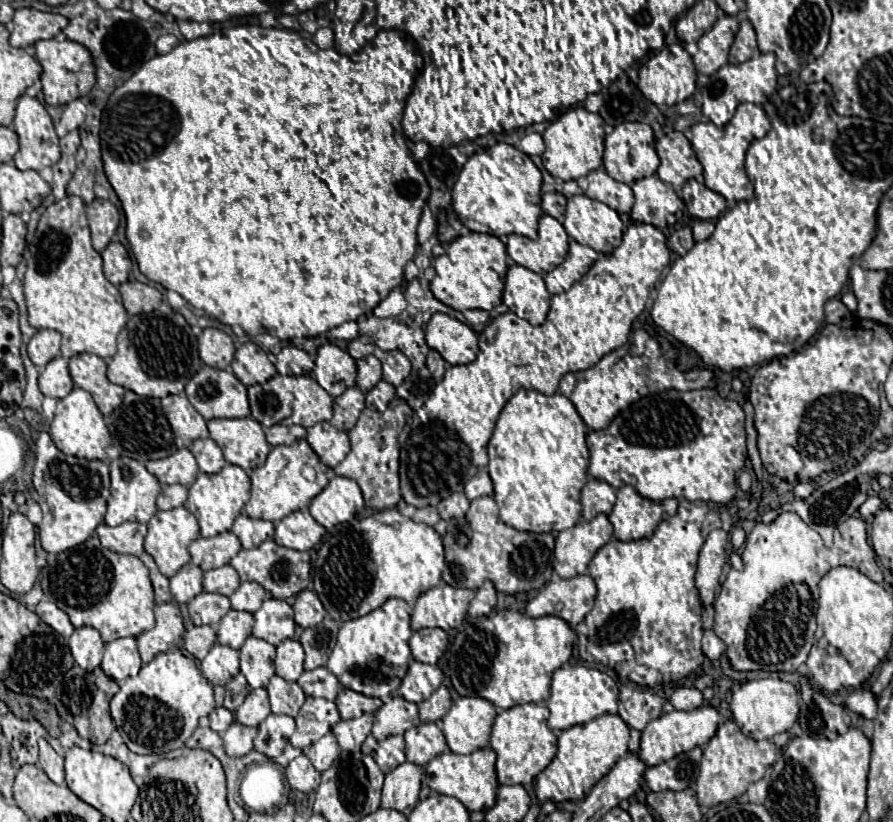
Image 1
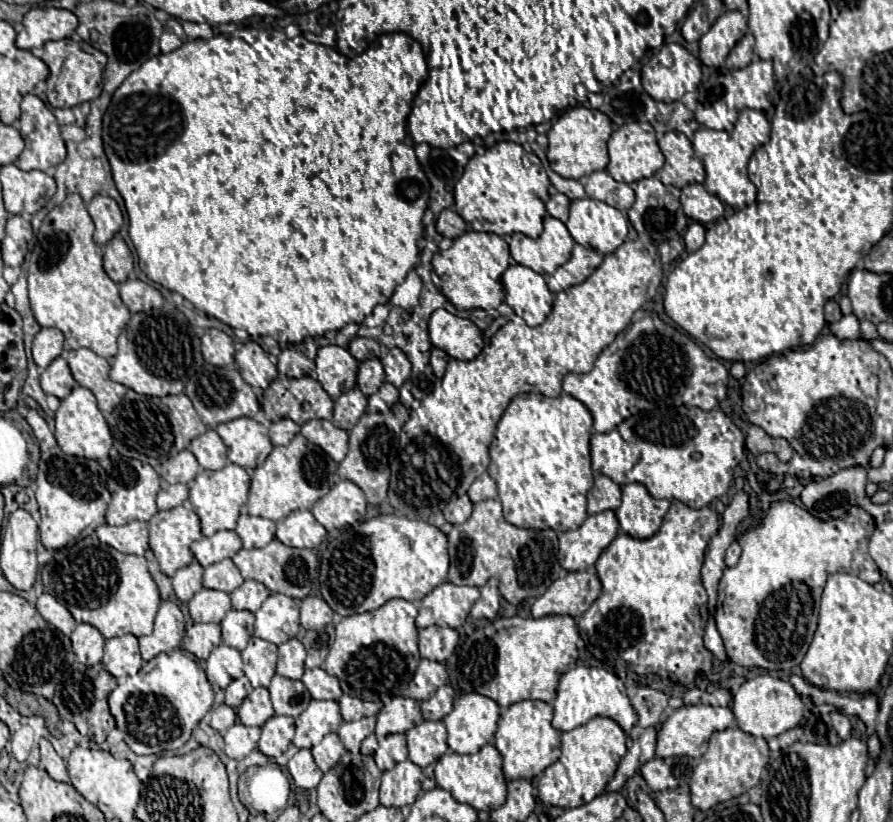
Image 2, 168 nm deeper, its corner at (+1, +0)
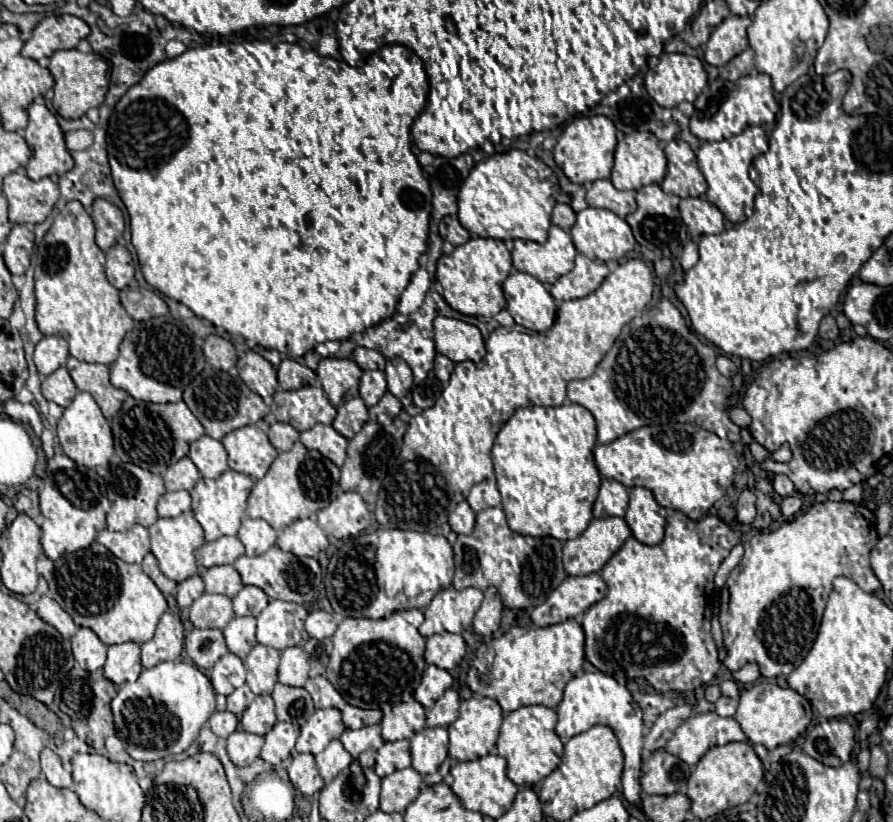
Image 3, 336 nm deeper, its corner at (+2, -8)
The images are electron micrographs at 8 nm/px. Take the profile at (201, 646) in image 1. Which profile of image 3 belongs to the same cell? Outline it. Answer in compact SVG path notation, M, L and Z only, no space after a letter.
M198 628L186 634L184 650L194 660L194 664L204 672L210 672L216 660L228 652L220 630L198 630Z

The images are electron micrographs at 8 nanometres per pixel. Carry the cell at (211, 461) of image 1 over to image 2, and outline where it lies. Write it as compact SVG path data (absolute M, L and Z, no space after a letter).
M211 428L205 434L193 438L189 450L205 470L221 470L229 464L227 446L223 444L221 436Z

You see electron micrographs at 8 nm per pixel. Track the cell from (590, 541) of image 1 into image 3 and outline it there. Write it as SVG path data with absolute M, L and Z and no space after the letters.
M610 516L602 520L592 520L578 538L564 544L566 574L586 576L600 572L602 566L630 536L630 528L622 518Z

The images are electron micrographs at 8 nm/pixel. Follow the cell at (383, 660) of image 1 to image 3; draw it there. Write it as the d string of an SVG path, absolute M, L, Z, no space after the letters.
M398 610L380 620L344 618L332 636L334 650L326 678L356 708L380 708L388 712L398 702L412 702L412 694L426 668L424 638L418 634L422 622L424 614L420 610Z

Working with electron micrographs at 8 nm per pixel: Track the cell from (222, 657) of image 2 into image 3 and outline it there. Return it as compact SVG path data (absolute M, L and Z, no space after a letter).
M224 654L224 658L220 658L210 674L210 682L216 694L232 694L236 688L240 688L244 684L246 678L246 670L244 664L238 656L234 654Z

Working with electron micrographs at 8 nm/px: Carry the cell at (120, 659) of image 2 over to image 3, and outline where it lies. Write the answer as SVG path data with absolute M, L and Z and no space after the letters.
M124 642L108 646L108 658L104 664L104 676L116 686L122 682L134 682L142 672L140 646L136 642Z

